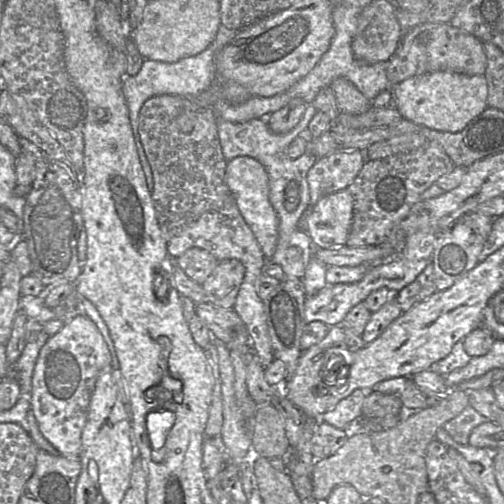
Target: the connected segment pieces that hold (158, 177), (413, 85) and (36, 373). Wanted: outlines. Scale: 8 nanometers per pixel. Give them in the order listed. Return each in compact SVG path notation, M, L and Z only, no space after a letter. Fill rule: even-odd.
M169 94L156 95L143 103L139 113L137 130L153 174L154 188L151 196L158 225L170 257L177 259L188 249L195 247L207 250L219 262L237 259L243 264L245 275L233 310L246 326L257 359L264 368L267 368L275 358L265 320L264 301L257 294L257 282L263 273L267 260L254 234L240 214L235 199L226 184L227 161L221 150L214 112L208 106L200 106L192 98ZM184 110L195 112L195 124L190 133L183 133L176 126L176 118Z
M434 71L408 78L391 87L394 107L404 119L432 130L459 132L487 107L488 86L484 75Z
M82 314L65 322L41 347L32 375L30 409L41 434L60 455L79 457L90 398L97 378L106 370L112 370L111 354L96 325Z

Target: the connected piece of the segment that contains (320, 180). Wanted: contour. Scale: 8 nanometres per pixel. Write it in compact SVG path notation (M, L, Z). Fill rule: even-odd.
M360 150L338 151L317 159L307 174L310 207L326 195L345 190L364 163Z

